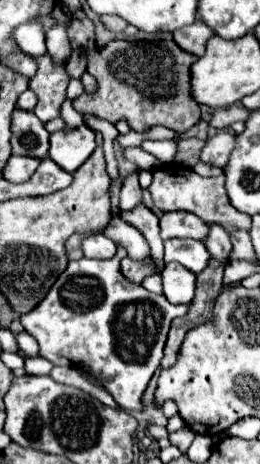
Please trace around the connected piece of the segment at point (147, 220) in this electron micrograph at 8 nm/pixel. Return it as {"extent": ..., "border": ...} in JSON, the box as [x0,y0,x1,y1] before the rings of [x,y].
{"extent":[120,206,164,272],"border":[[[138,206],[136,210],[132,212],[122,212],[120,210],[120,216],[124,222],[132,224],[134,228],[138,228],[144,238],[148,240],[150,248],[152,248],[152,262],[154,262],[154,268],[156,272],[162,272],[164,270],[164,246],[162,246],[162,238],[158,234],[158,216],[148,210],[146,206]]]}

